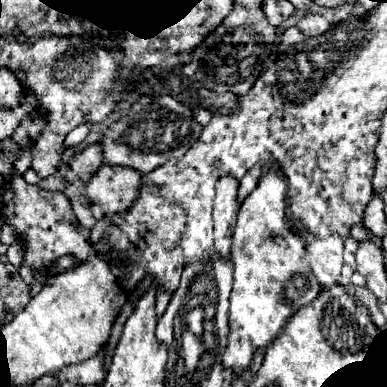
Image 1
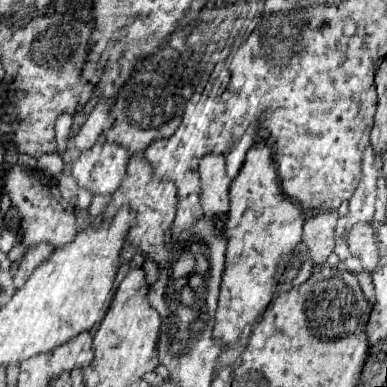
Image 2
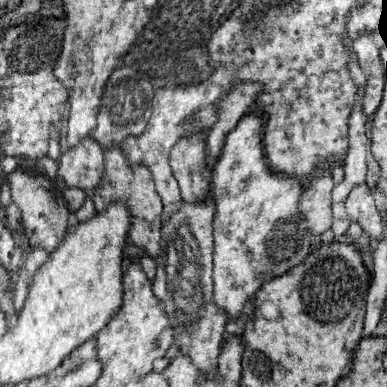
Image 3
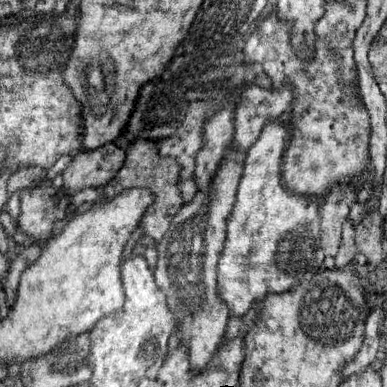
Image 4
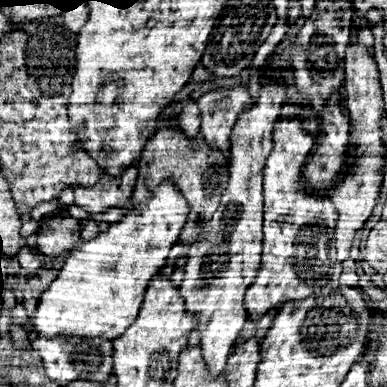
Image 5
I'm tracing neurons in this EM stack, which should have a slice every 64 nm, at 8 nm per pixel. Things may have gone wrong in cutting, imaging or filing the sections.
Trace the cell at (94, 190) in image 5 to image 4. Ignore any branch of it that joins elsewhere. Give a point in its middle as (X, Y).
(94, 169)

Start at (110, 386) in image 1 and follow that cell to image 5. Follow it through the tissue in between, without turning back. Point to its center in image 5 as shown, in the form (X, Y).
(142, 360)

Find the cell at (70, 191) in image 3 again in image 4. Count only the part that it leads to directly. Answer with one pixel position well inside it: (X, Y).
(89, 195)

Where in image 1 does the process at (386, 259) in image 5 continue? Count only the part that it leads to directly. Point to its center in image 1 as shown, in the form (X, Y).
(370, 259)

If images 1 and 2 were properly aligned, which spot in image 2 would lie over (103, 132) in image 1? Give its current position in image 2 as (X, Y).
(92, 108)

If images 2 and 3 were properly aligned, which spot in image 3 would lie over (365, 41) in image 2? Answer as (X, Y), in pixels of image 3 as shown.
(342, 26)

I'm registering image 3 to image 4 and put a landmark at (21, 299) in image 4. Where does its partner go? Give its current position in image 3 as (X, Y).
(27, 310)

